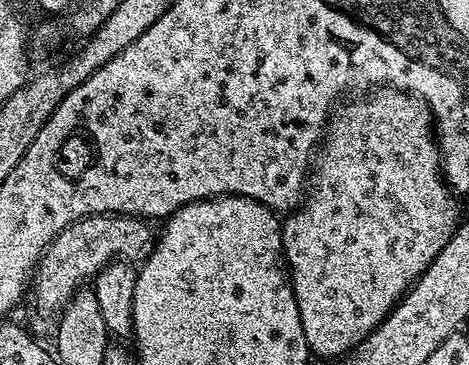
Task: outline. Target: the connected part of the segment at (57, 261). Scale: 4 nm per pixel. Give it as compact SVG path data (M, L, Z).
M86 215L75 223L70 223L66 229L54 239L47 250L39 256L38 264L33 272L33 287L35 283L35 315L41 322L47 323L62 315L63 308L72 299L75 292L88 281L94 280L99 271L108 263L122 257L127 261L142 261L151 253L157 238L156 232L151 232L152 224L142 217L133 215Z

